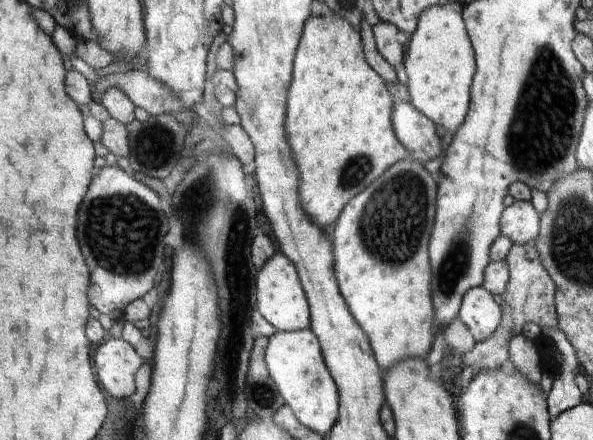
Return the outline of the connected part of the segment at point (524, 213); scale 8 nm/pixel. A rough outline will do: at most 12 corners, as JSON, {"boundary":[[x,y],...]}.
{"boundary":[[514,200],[499,221],[514,245],[532,245],[539,215],[529,201]]}

